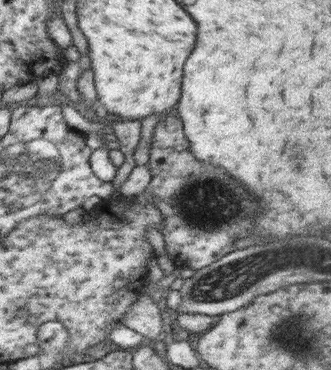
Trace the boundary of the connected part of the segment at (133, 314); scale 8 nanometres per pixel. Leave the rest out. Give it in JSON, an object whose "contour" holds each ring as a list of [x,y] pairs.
{"contour":[[[142,292],[122,319],[124,326],[137,331],[144,339],[159,339],[165,330],[166,322],[153,297],[149,292]]]}

